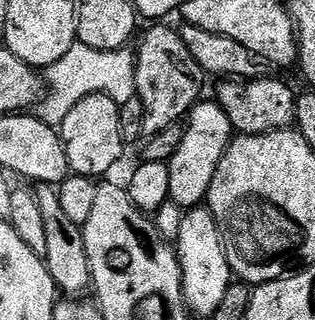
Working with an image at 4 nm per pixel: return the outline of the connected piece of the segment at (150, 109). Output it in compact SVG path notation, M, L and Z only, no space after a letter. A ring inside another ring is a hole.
M167 25L148 26L151 28L148 29L143 44L137 47L135 56L135 93L143 106L142 134L147 137L169 129L169 125L174 123L183 123L195 108L195 104L200 102L202 95L199 94L202 93L203 82L205 82L201 65L197 65L197 61L193 61L193 53L185 49L185 41L179 35L178 30L174 26L172 28L163 26Z

